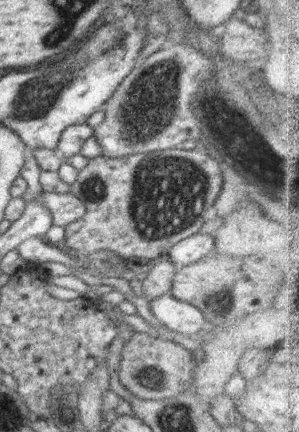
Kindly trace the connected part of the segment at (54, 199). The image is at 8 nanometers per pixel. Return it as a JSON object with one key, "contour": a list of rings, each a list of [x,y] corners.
{"contour":[[[44,192],[44,201],[55,226],[65,227],[86,214],[87,201],[79,200],[71,192]]]}

